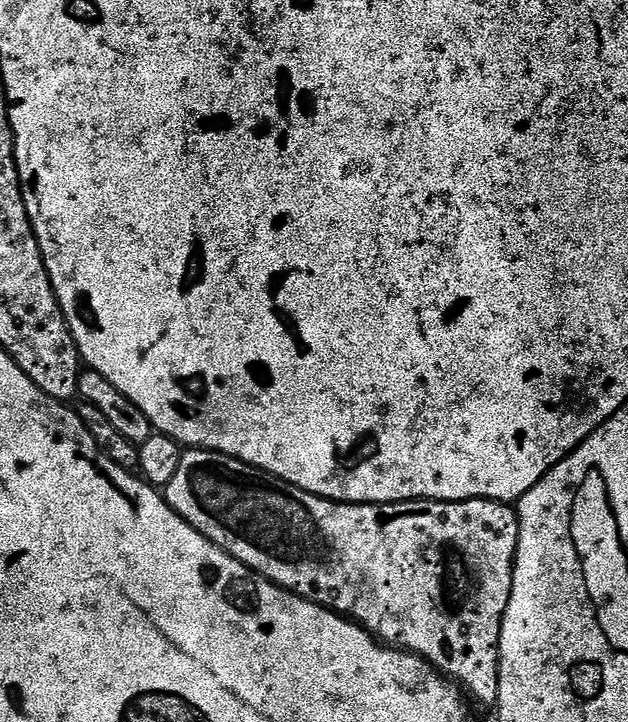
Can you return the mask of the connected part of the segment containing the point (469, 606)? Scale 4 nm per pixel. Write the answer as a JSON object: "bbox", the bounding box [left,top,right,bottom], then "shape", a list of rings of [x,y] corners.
{"bbox":[162,448,520,705],"shape":[[[189,448],[181,451],[178,470],[174,478],[162,490],[164,501],[171,506],[187,524],[194,526],[210,542],[214,542],[226,554],[238,558],[245,566],[252,569],[262,578],[288,592],[294,592],[303,600],[321,604],[339,616],[355,620],[361,628],[376,637],[381,644],[390,648],[399,648],[420,656],[427,664],[432,665],[442,676],[455,682],[473,701],[480,704],[495,705],[500,689],[500,635],[502,618],[510,602],[512,589],[512,571],[518,550],[520,523],[512,504],[501,504],[498,500],[403,500],[397,504],[341,504],[339,500],[324,500],[321,496],[310,494],[296,488],[285,480],[243,464],[233,456],[224,456],[220,452],[209,452],[207,448]]]}

